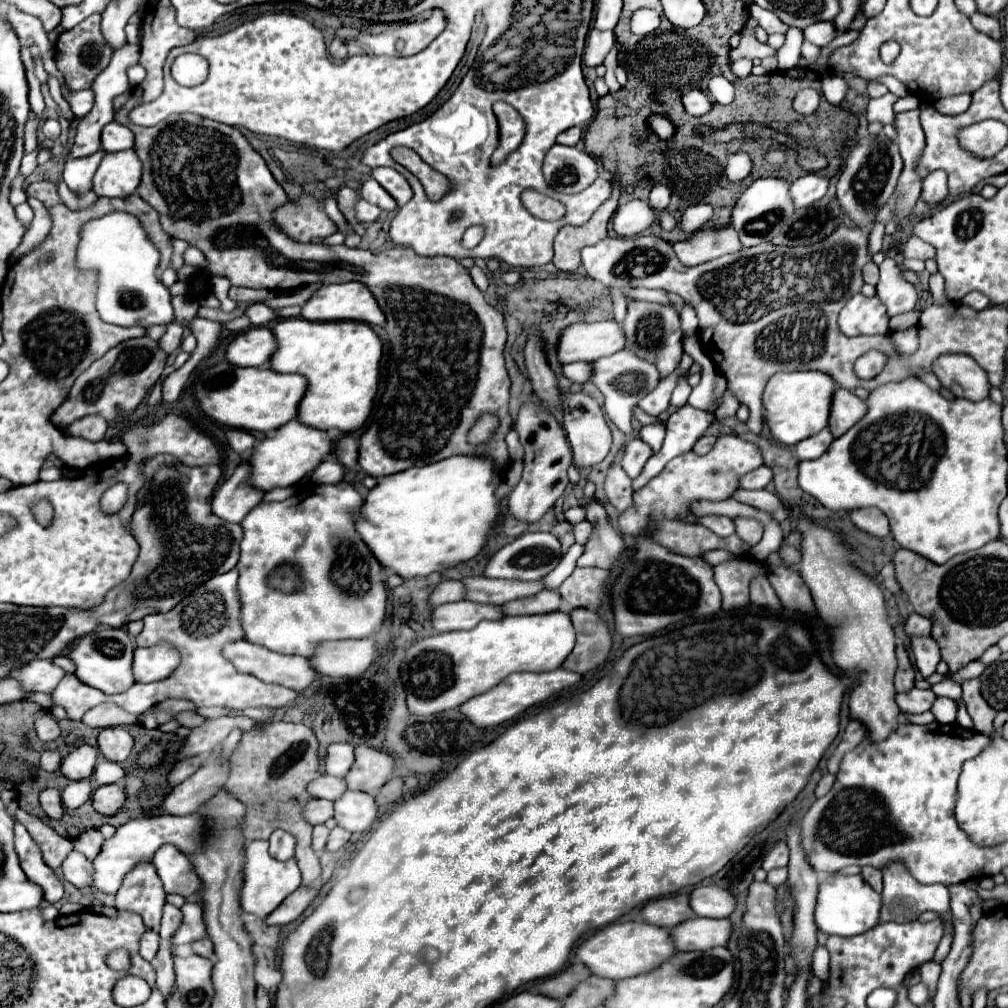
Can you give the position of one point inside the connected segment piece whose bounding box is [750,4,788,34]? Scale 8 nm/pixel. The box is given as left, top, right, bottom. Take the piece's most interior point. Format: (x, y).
(769, 21)

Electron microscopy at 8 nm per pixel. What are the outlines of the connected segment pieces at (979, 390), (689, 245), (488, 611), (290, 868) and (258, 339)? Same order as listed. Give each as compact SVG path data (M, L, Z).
M942 354L932 362L932 372L954 396L972 402L988 398L990 382L986 372L966 354Z
M732 224L722 228L702 228L686 240L674 244L674 252L684 266L698 266L724 254L738 252L740 248L742 244Z
M468 600L450 602L436 606L432 610L432 628L434 632L452 632L452 630L470 630L482 620L502 618L500 606L474 604Z
M252 840L246 848L246 868L244 868L244 886L242 886L242 908L244 912L256 914L258 918L268 916L280 902L300 886L300 870L296 860L278 862L268 854L266 840Z
M268 326L248 328L226 346L226 360L234 366L262 366L276 350L276 340Z

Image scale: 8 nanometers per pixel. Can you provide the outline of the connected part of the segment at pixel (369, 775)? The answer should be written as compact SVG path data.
M356 746L356 760L352 764L352 772L344 776L348 790L360 790L374 794L386 780L390 780L394 768L394 760L380 750L370 746Z

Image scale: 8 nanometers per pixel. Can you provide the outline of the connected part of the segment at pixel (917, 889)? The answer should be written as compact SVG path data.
M890 864L882 870L884 874L884 892L882 892L882 910L880 910L880 922L890 922L894 916L918 916L922 912L936 912L938 918L952 926L952 912L950 912L950 892L944 884L930 884L924 886L916 882L902 864Z

